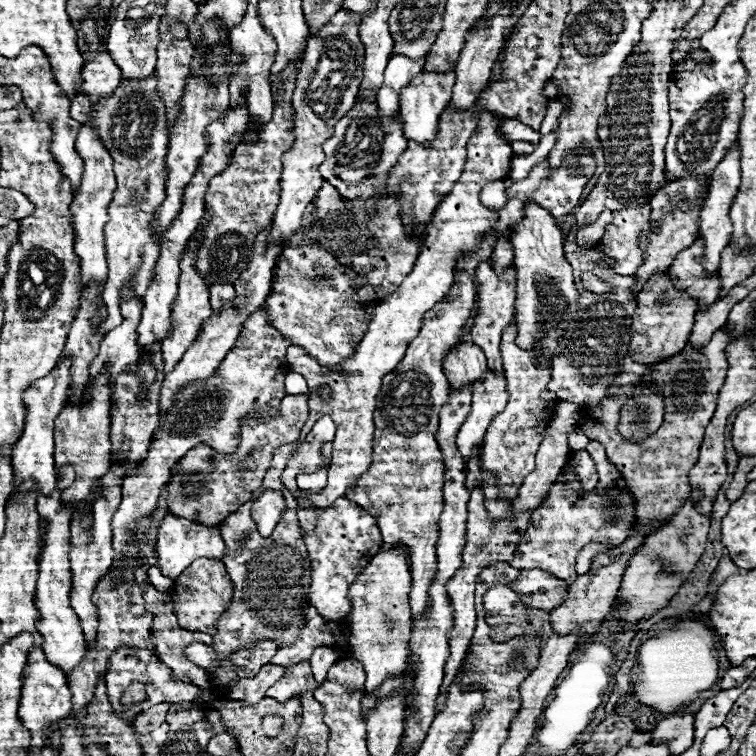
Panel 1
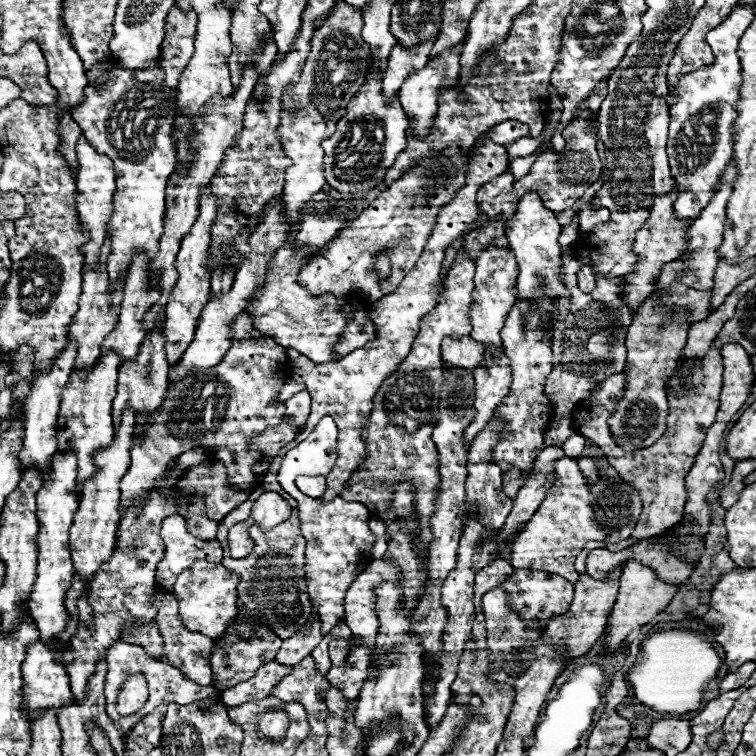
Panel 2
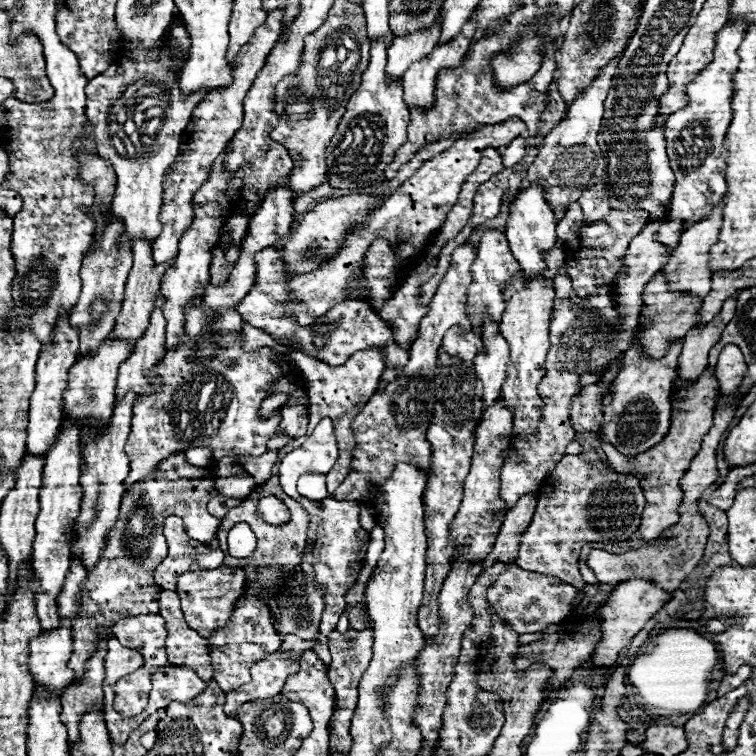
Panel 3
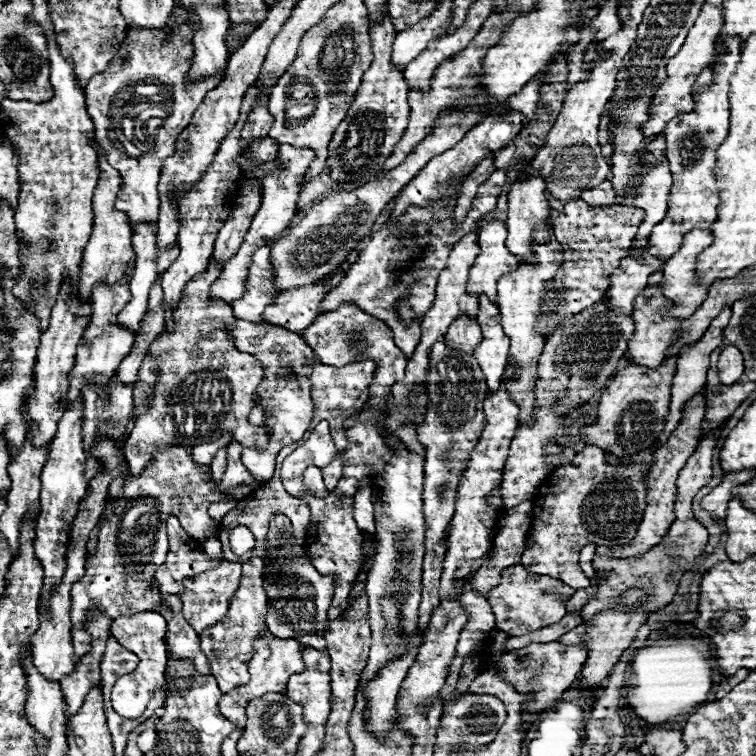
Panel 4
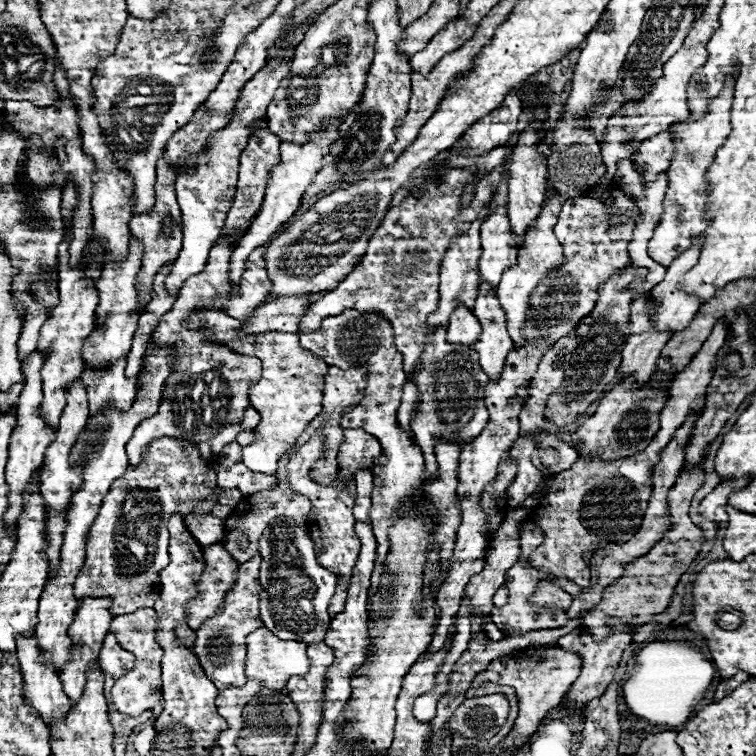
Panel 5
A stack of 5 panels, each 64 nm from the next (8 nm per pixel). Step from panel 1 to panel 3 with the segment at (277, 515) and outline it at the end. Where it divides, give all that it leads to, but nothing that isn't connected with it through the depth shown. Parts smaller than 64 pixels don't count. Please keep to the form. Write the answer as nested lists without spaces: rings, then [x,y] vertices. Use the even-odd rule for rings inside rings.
[[[262,500],[260,502],[260,514],[272,526],[282,526],[290,520],[290,512],[280,500]]]

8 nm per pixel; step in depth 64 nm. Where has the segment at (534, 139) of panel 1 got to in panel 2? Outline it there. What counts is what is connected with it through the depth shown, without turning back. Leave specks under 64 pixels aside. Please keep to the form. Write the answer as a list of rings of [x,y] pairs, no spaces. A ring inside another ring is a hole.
[[[506,120],[506,122],[502,122],[502,124],[492,126],[486,134],[482,134],[482,136],[478,138],[478,142],[484,140],[484,136],[486,136],[488,140],[496,140],[496,144],[504,144],[504,146],[506,146],[506,144],[512,144],[514,140],[518,140],[518,138],[528,136],[528,126],[524,126],[524,124],[516,122],[516,120]]]

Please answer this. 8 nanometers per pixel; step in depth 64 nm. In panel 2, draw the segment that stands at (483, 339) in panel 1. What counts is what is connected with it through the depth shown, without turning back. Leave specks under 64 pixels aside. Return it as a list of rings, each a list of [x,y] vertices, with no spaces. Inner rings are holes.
[[[492,244],[488,246],[480,258],[476,258],[476,278],[474,278],[474,292],[472,292],[472,304],[470,304],[470,322],[472,332],[470,336],[482,344],[486,344],[494,354],[500,346],[500,330],[504,326],[506,314],[510,312],[514,300],[516,300],[516,260],[508,246]]]

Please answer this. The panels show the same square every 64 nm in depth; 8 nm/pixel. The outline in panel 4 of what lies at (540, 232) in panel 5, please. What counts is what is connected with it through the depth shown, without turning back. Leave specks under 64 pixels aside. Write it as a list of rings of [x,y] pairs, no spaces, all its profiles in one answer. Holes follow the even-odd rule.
[[[550,236],[548,244],[536,244],[532,248],[536,252],[536,264],[520,264],[516,270],[508,272],[508,276],[502,276],[498,280],[498,308],[502,314],[502,326],[506,336],[512,340],[510,344],[510,364],[520,370],[520,376],[516,380],[508,380],[508,392],[512,400],[520,406],[520,422],[532,420],[532,408],[534,408],[534,384],[536,384],[536,364],[544,348],[544,338],[534,334],[536,318],[540,314],[540,298],[544,294],[544,288],[554,280],[556,270],[564,262],[562,258],[562,246],[556,242],[556,236]]]

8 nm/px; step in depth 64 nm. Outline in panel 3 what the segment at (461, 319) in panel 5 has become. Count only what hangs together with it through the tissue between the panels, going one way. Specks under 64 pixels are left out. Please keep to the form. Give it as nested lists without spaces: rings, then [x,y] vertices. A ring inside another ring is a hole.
[[[450,328],[442,340],[442,348],[462,360],[474,360],[474,356],[482,350],[482,338],[474,330],[460,332],[460,328]]]

